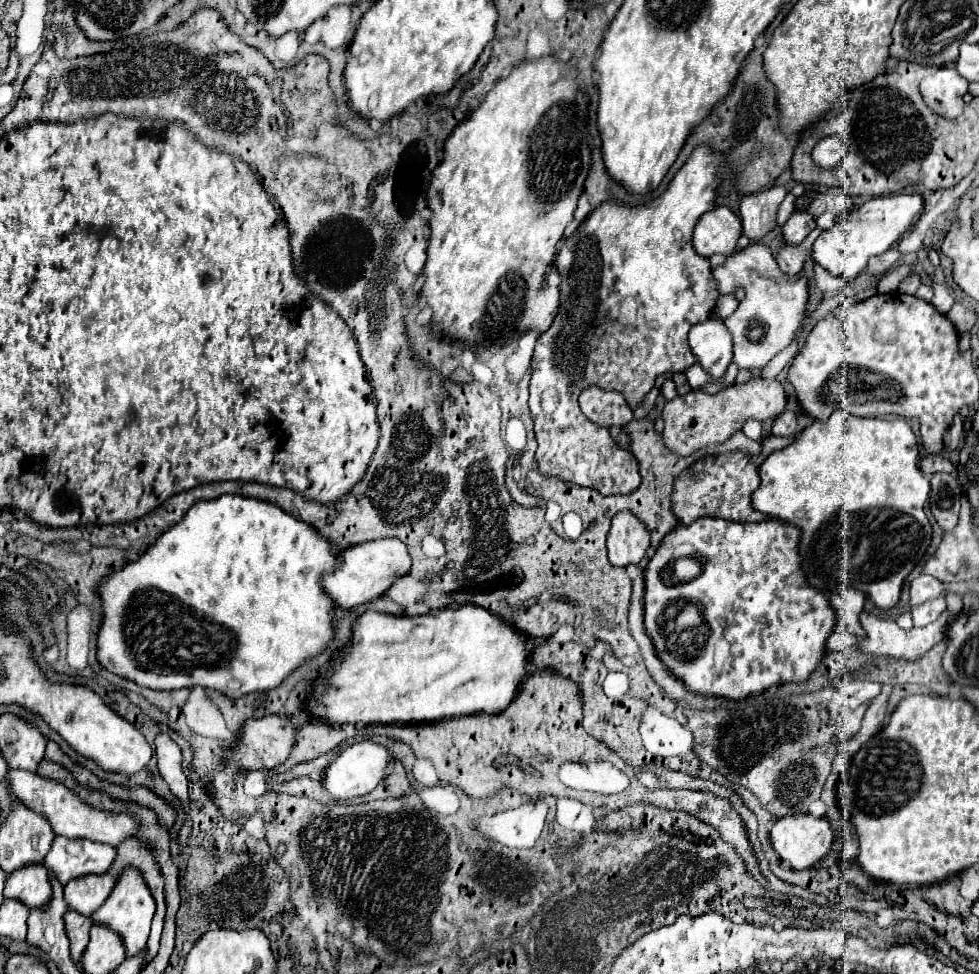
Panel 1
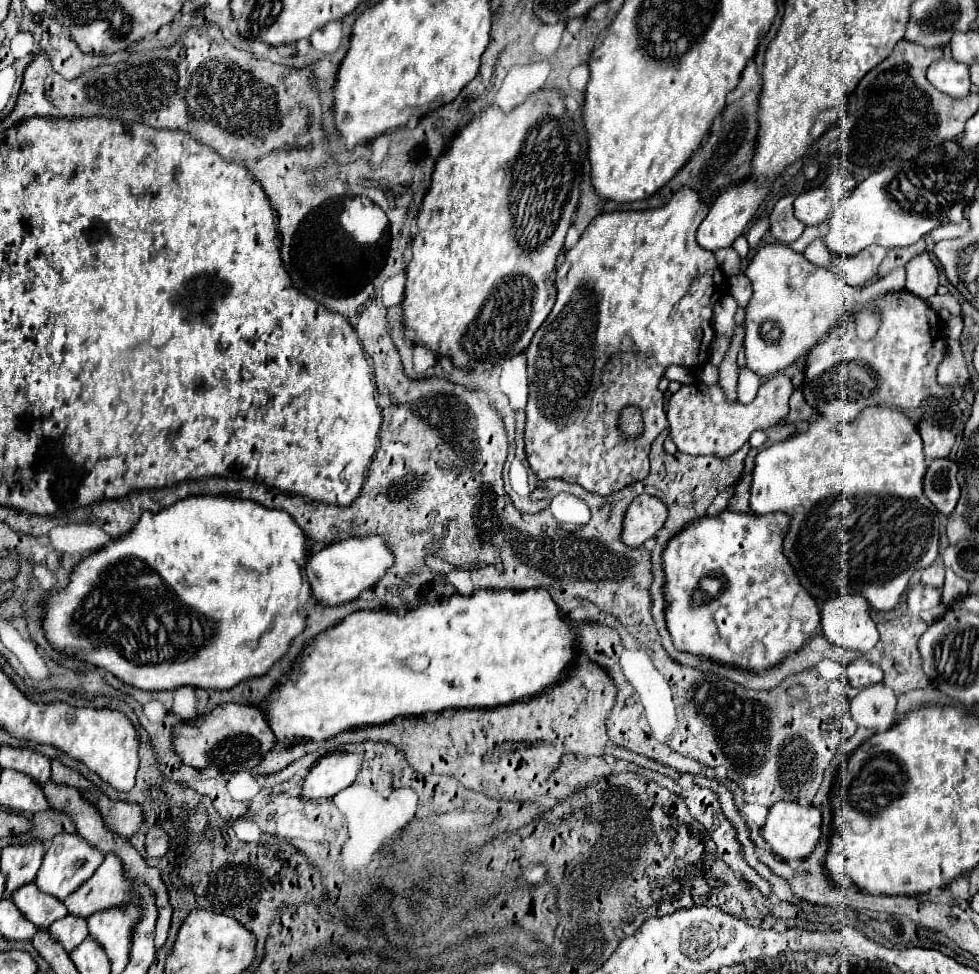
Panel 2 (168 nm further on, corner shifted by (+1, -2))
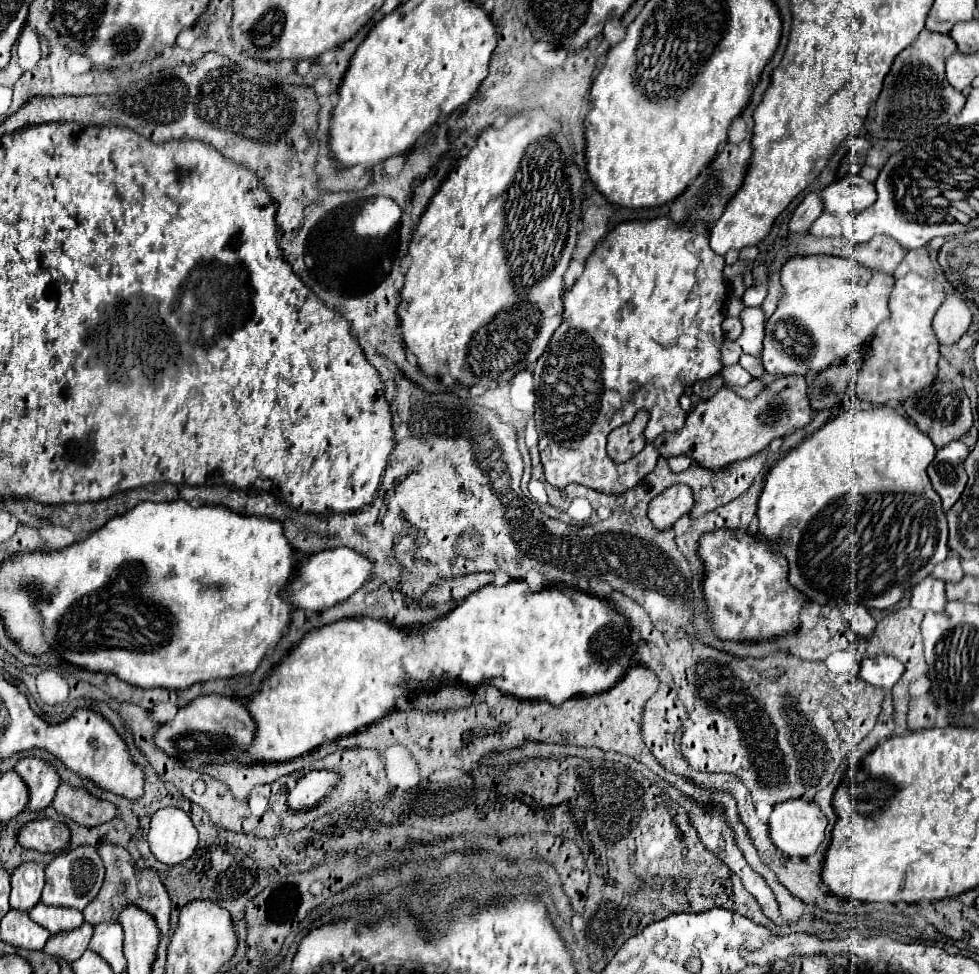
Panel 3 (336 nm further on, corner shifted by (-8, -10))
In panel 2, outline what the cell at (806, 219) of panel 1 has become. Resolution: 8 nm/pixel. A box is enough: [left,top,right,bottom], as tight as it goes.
[794,188,836,226]

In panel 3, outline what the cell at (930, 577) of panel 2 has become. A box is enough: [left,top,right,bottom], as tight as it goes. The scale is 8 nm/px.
[931,554,963,582]

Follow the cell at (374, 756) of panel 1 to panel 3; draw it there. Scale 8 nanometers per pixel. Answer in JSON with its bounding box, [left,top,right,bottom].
[287,770,339,812]

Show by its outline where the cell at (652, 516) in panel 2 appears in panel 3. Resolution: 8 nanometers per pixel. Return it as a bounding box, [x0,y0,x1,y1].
[649,484,693,528]

